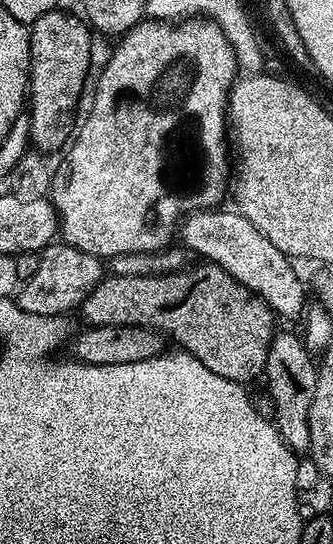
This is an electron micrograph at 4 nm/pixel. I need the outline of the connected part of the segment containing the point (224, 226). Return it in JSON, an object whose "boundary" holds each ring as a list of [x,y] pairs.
{"boundary":[[[216,207],[188,213],[181,222],[184,247],[200,253],[203,256],[200,258],[206,259],[210,264],[220,265],[222,269],[229,271],[229,275],[233,275],[237,283],[241,283],[249,291],[258,295],[268,305],[271,312],[280,318],[302,318],[305,313],[305,304],[303,305],[303,283],[305,287],[305,281],[299,278],[298,271],[291,266],[294,265],[292,258],[285,256],[277,247],[273,247],[273,243],[269,243],[269,239],[265,239],[265,235],[261,235],[261,231],[257,231],[257,227],[253,227],[253,223],[249,223],[249,219],[245,219],[242,213],[238,211],[226,213],[225,210],[226,208]]]}

